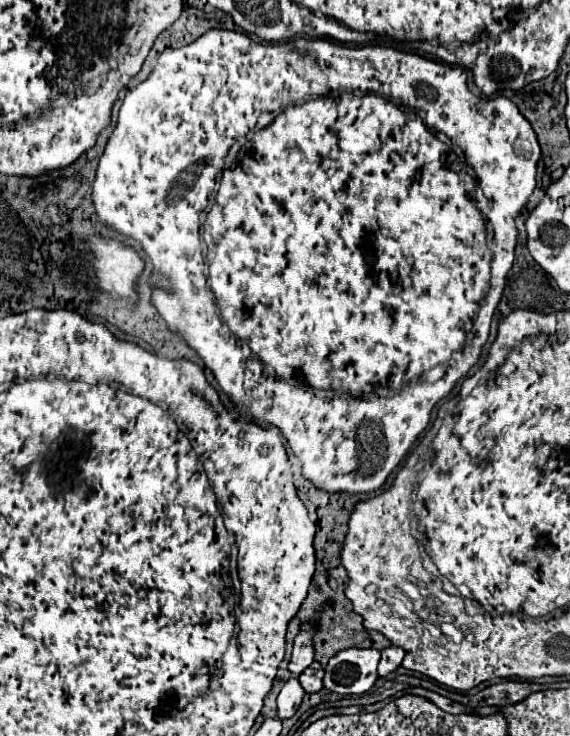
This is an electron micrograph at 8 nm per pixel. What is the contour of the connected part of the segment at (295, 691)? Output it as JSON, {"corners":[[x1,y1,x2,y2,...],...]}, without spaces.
{"corners":[[296,677,288,679,278,695,278,719,288,719,296,713,304,699,304,689]]}

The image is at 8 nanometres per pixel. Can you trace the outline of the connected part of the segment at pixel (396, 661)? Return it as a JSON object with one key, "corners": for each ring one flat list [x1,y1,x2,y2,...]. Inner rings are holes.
{"corners":[[390,645,386,649,382,649,382,659,380,659,380,665,378,665,378,675,380,677,386,677,390,675,392,671,396,671,404,659,404,649,402,647,396,647,396,645]]}

